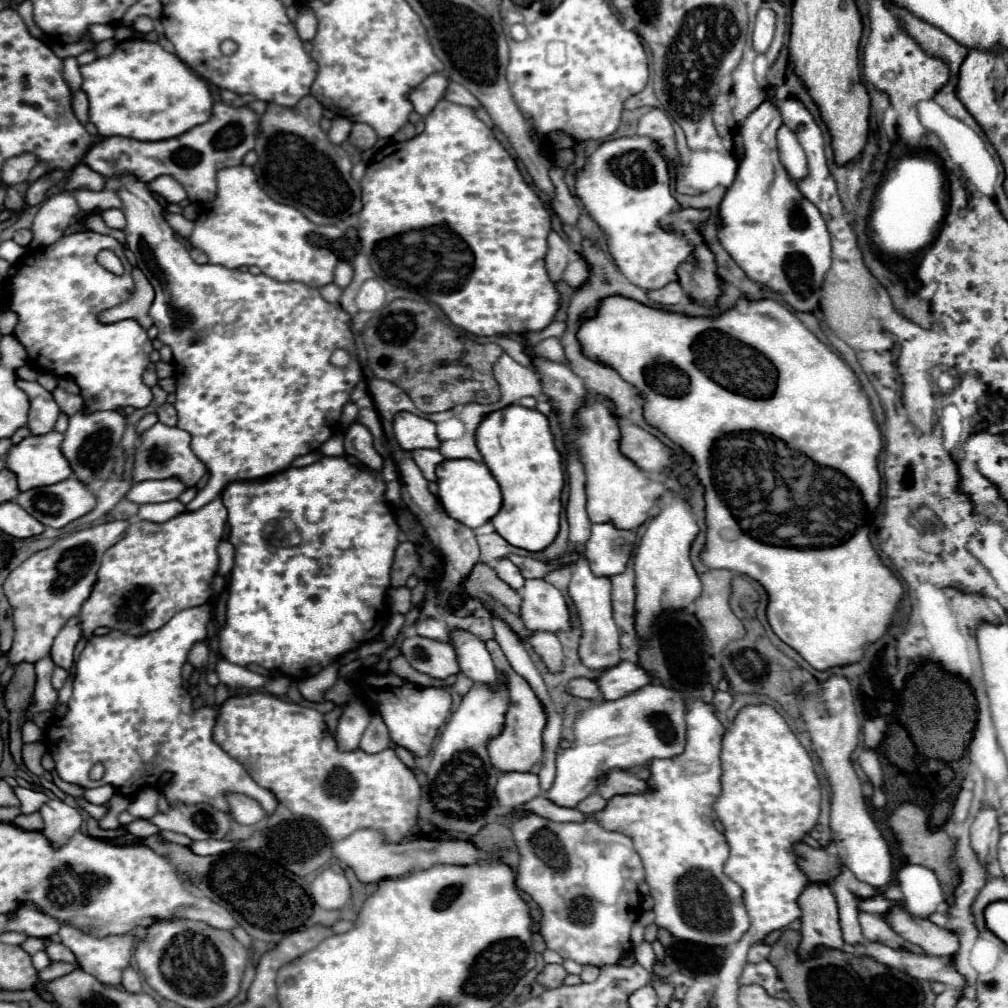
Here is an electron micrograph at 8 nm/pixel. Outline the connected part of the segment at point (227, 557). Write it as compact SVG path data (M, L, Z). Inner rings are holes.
M222 541L218 545L218 557L220 557L220 565L218 565L218 575L226 577L234 565L234 547L228 541Z

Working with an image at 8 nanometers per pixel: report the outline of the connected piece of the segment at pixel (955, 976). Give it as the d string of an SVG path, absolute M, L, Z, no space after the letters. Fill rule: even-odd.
M866 943L866 949L870 951L872 959L876 959L882 965L896 967L900 971L910 973L916 979L934 979L940 983L946 983L954 989L964 987L964 979L956 969L952 967L952 959L948 957L926 957L926 955L914 955L906 949L890 949L880 943Z

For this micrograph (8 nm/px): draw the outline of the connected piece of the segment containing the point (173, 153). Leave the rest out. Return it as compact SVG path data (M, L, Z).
M216 103L212 109L212 117L166 141L144 143L126 137L106 137L94 143L82 163L88 165L92 171L100 173L102 177L122 177L132 175L138 181L152 181L160 175L170 175L186 187L188 199L192 203L208 203L216 197L216 173L224 167L234 167L242 163L242 157L254 149L258 133L258 115L248 107L230 107L224 103Z

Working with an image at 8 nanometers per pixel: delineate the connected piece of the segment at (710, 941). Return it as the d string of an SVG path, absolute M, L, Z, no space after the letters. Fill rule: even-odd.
M696 701L690 707L686 725L688 741L684 753L680 753L680 757L652 761L652 765L648 765L650 777L646 781L652 781L652 793L636 793L636 797L612 797L600 813L592 815L592 819L608 831L618 831L630 837L644 863L646 883L650 887L656 913L654 923L646 929L646 941L654 941L656 931L664 927L674 937L684 941L726 947L744 935L744 931L750 927L750 919L742 903L742 889L722 871L730 849L724 833L714 827L714 803L716 797L720 797L720 739L724 725L716 719L714 705L706 705L704 701Z

